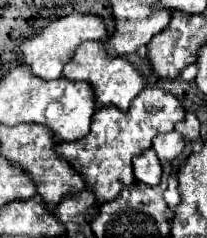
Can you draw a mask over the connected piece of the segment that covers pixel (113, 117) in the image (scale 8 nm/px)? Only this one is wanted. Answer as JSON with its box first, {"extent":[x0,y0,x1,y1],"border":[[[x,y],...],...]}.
{"extent":[55,88,185,204],"border":[[[143,88],[139,96],[131,102],[127,112],[115,110],[115,106],[97,110],[93,114],[91,132],[75,142],[63,142],[55,146],[59,158],[73,166],[81,176],[85,176],[85,186],[95,194],[97,204],[111,202],[119,192],[129,186],[135,176],[131,172],[131,158],[151,148],[151,140],[161,132],[171,132],[177,122],[185,118],[185,110],[175,96],[159,88]]]}

